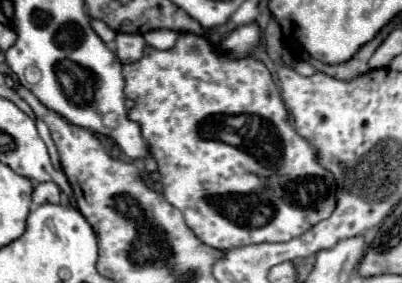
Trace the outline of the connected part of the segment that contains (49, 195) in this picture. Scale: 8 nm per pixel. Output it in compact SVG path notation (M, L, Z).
M41 182L41 184L35 186L31 198L33 198L35 204L43 204L43 202L57 204L61 200L61 190L55 182Z

